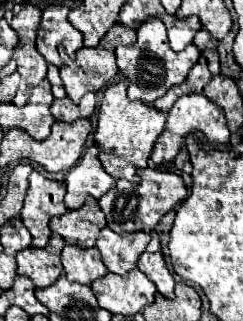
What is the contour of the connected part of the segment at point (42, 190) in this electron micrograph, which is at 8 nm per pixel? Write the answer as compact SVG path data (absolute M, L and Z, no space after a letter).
M33 171L29 177L29 191L25 197L23 211L19 219L29 229L33 241L31 247L43 247L49 241L49 221L67 213L63 203L65 185L59 181L51 181L43 177L39 171Z

